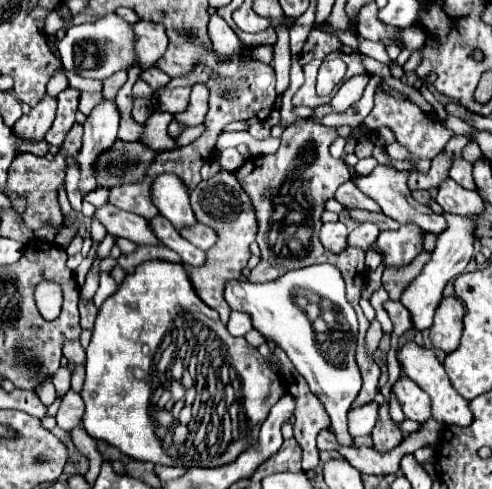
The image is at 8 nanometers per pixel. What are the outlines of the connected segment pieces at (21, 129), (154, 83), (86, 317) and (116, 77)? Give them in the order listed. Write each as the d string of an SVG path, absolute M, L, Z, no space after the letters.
M45 96L35 108L31 108L31 112L27 116L21 116L15 122L15 126L13 126L15 136L23 136L23 140L45 138L47 130L51 128L51 122L55 118L55 110L57 110L57 100L51 96Z
M151 68L147 72L141 72L139 78L145 80L153 90L159 90L159 88L167 86L169 80L171 80L169 76L165 76L165 72L159 72L157 68Z
M93 302L79 304L79 312L81 312L81 328L93 328L97 316L97 308L93 306Z
M119 70L119 72L115 72L113 76L109 76L105 82L103 82L103 96L105 98L115 98L115 94L117 94L117 90L125 84L125 80L127 80L127 72L129 70Z

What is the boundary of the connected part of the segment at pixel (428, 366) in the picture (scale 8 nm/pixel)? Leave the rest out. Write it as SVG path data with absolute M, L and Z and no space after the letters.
M405 342L399 350L397 350L397 360L401 364L401 370L405 376L409 376L411 380L415 380L419 384L419 388L423 388L429 398L431 398L431 416L441 422L441 424L457 424L457 426L469 426L471 424L471 410L469 410L469 402L459 396L453 388L451 382L445 374L443 364L437 360L433 350L427 350L415 342Z

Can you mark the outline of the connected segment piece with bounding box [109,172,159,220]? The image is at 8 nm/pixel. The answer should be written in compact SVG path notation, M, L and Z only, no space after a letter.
M147 172L147 178L139 184L121 184L121 186L115 186L113 192L109 194L109 202L121 210L127 210L127 212L135 212L143 218L153 218L159 214L159 210L155 208L153 200L151 200L151 184L155 180L157 174L149 174Z

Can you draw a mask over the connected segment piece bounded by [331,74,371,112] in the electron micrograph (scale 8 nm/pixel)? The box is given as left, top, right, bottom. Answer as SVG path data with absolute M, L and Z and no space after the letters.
M369 74L367 76L353 76L349 80L343 82L343 86L339 88L339 92L333 96L331 100L331 106L337 110L337 112L345 112L353 102L357 102L365 90L365 86L369 84Z

